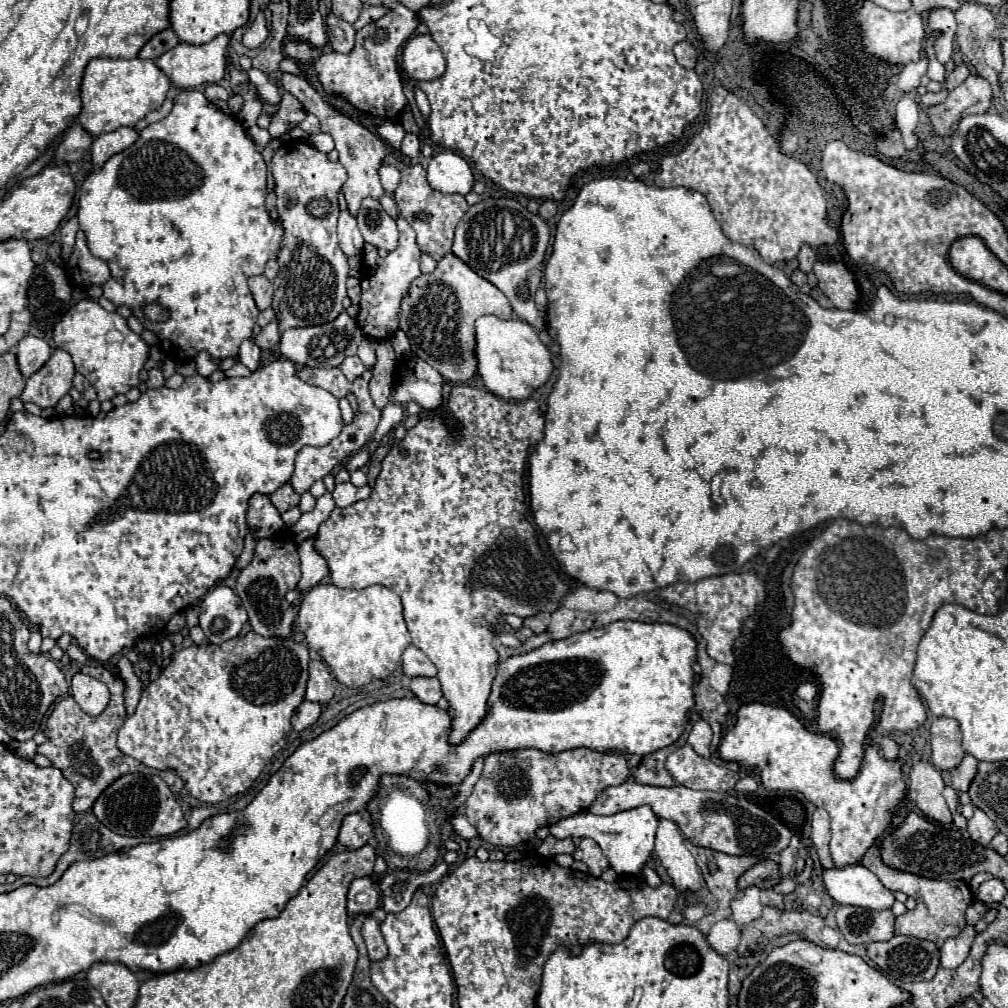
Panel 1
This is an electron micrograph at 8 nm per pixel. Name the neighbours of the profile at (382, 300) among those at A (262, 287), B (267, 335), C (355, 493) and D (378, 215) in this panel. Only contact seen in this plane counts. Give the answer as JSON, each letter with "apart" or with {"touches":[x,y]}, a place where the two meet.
{"A":"apart","B":"apart","C":"apart","D":{"touches":[398,237]}}

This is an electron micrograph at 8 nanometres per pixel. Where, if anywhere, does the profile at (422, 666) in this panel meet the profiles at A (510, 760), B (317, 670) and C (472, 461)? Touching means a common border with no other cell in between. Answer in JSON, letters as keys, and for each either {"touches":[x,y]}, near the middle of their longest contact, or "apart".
{"A":"apart","B":"apart","C":{"touches":[427,656]}}

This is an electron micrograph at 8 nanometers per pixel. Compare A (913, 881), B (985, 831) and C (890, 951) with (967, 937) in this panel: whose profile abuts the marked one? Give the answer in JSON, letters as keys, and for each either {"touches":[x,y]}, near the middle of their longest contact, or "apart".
{"A":{"touches":[952,936]},"B":"apart","C":{"touches":[939,957]}}

